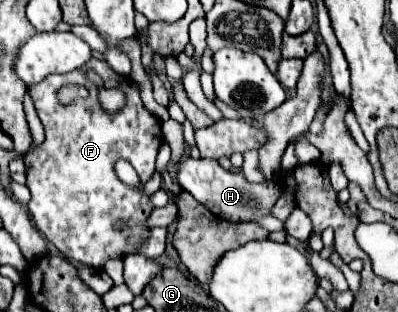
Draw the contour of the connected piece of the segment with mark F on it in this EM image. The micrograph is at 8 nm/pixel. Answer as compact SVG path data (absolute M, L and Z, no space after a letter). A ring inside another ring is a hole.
M92 57L84 67L76 69L72 73L48 75L44 81L32 85L28 89L28 93L34 101L36 113L40 117L42 125L44 125L44 131L46 131L44 143L38 145L38 149L26 157L26 187L32 193L32 199L28 203L28 211L32 215L32 221L34 221L36 229L50 243L54 243L66 259L84 263L88 267L102 269L102 265L108 257L126 257L126 255L130 255L136 249L136 245L148 237L148 227L144 225L144 221L148 219L152 203L150 203L150 197L144 195L140 189L128 187L116 177L114 163L118 159L130 161L132 167L136 169L140 181L146 183L156 171L154 163L156 163L158 149L162 145L160 121L152 113L146 111L134 83L128 77L120 77L120 75L112 73L112 69L108 69L108 65L102 59L96 59L96 57ZM88 69L94 69L104 79L104 87L118 87L120 91L124 91L126 105L120 111L108 113L106 109L102 109L100 99L98 99L98 87L94 87L86 81L86 71ZM70 83L86 87L90 91L90 97L88 99L76 99L68 105L62 105L58 101L58 91L60 91L62 85L70 85ZM120 219L126 221L124 231L114 229L114 223L120 221Z

